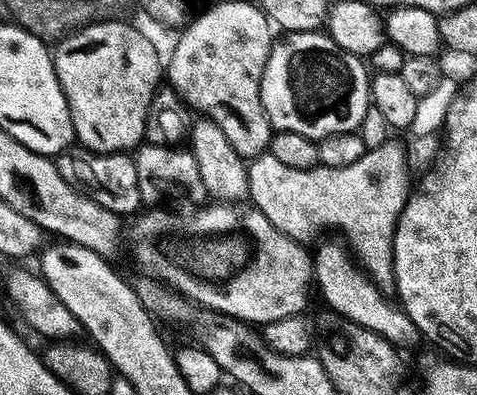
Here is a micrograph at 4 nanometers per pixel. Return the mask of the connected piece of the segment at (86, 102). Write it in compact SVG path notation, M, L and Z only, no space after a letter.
M122 19L95 21L93 24L88 24L77 31L71 32L69 35L63 36L58 43L58 50L55 48L52 53L54 70L56 71L56 79L60 83L60 87L66 96L68 111L72 119L72 127L74 128L77 144L83 149L92 149L97 153L122 153L125 151L137 150L138 146L143 144L145 137L142 136L145 135L146 125L148 129L148 122L152 117L152 108L150 109L150 104L154 101L154 92L158 89L158 80L160 80L161 77L163 80L164 77L164 66L156 57L155 48L148 43L148 39L140 34L133 25Z

